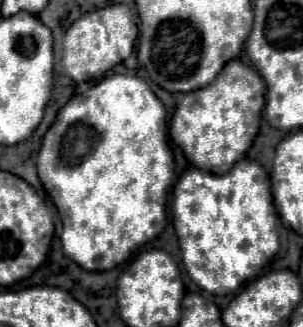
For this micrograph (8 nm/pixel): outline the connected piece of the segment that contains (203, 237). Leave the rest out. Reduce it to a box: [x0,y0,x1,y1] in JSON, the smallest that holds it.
[173,160,279,296]

